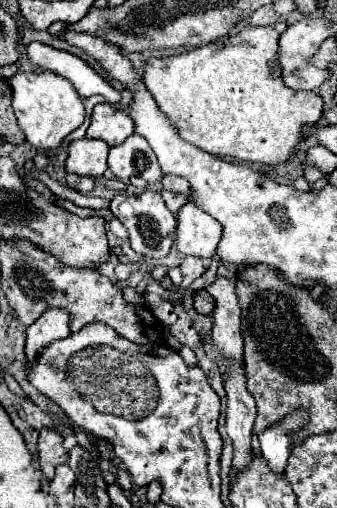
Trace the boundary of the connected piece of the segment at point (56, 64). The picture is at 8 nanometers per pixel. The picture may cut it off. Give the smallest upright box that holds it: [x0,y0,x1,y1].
[26,42,122,104]

